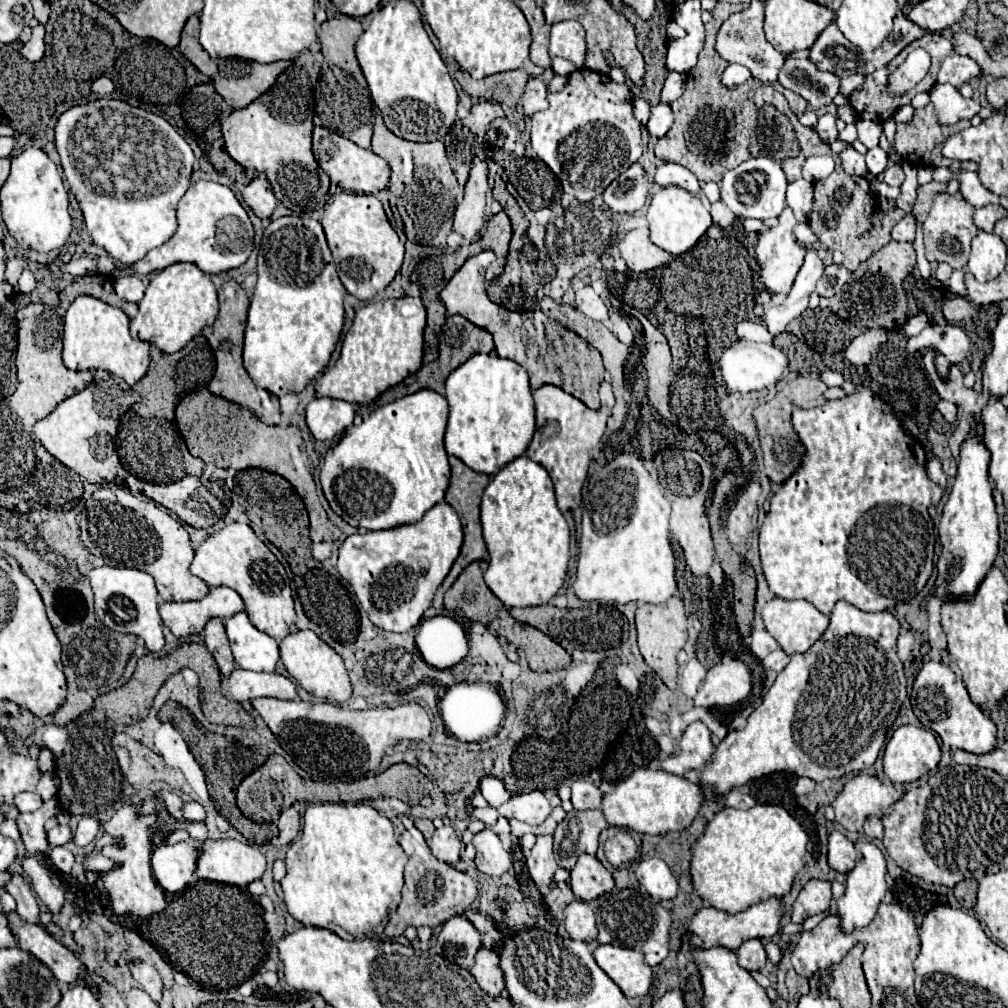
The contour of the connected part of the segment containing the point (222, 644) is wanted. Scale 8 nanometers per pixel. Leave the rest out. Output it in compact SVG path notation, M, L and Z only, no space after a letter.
M212 618L206 624L206 628L204 628L204 644L210 650L210 654L214 656L222 676L228 676L234 670L234 658L232 658L232 652L230 652L230 644L228 644L228 638L226 638L222 618Z

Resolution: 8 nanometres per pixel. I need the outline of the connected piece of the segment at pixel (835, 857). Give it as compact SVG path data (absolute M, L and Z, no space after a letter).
M832 832L828 838L828 864L840 874L848 874L856 864L854 844L842 832Z

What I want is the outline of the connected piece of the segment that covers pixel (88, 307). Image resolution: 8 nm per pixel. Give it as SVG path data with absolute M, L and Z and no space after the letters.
M78 296L70 304L64 316L62 344L62 360L68 370L106 370L130 386L146 374L150 364L150 343L134 340L128 334L128 316L120 308L92 296Z

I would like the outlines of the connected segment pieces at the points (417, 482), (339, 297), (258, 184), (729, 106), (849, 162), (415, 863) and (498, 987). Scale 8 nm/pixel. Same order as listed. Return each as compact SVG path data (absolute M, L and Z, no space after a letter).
M420 390L375 409L360 426L352 426L326 454L320 470L320 484L330 508L350 526L364 530L388 530L418 522L434 504L444 500L449 485L450 465L444 450L446 420L446 398L434 390Z
M282 216L278 220L272 220L270 226L264 230L260 242L258 284L250 298L244 334L244 368L256 382L256 386L276 396L302 392L306 384L324 370L344 326L344 294L346 290L330 256L322 224L304 216Z
M254 178L244 190L242 198L248 204L248 208L258 216L258 218L270 218L272 212L276 210L276 196L270 188L270 184L262 178Z
M718 2L716 8L712 10L712 20L706 24L706 44L698 56L698 64L686 76L684 94L670 104L674 112L674 126L654 146L656 158L676 162L688 168L700 182L720 182L726 170L732 170L740 162L750 158L748 142L754 132L758 116L758 108L754 106L754 90L758 82L750 78L736 90L722 88L720 72L726 68L726 64L714 50L716 32L720 30L720 24L730 14L740 12L746 6L748 4Z
M848 146L844 152L840 152L840 160L842 160L844 172L848 172L848 174L858 174L858 176L866 176L866 174L868 174L864 156L858 154L852 146Z
M412 828L406 830L400 836L400 846L404 848L406 856L408 856L408 864L406 864L406 882L402 888L402 902L396 908L394 914L390 914L390 920L386 924L384 934L390 938L398 938L402 936L406 926L428 926L428 928L438 928L442 926L448 918L462 914L464 910L470 908L470 904L476 898L476 884L474 880L464 874L458 872L456 868L448 866L446 862L440 862L436 856L432 856L430 848L426 846L424 836Z
M480 948L470 972L484 992L488 992L492 998L500 996L504 988L504 974L500 970L500 956L496 950Z

